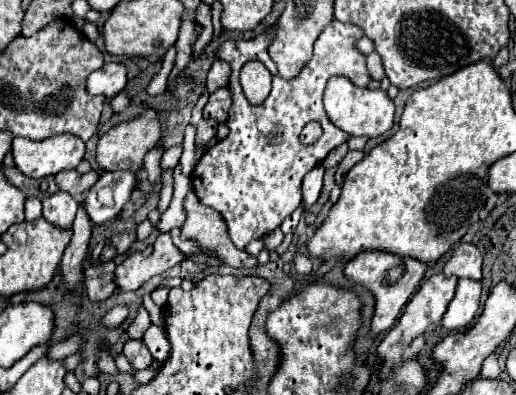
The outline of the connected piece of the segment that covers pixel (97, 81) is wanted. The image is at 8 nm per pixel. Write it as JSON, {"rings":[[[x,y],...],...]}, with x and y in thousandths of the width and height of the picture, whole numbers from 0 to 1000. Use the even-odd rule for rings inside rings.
{"rings":[[[205,159],[198,175],[182,180],[171,195],[171,235],[221,246],[244,220],[244,165],[240,159]]]}

